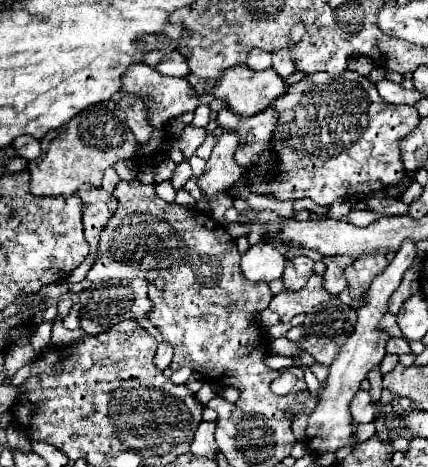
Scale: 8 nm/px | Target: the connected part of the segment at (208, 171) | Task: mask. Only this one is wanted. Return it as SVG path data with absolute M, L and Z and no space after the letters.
M223 133L219 137L211 157L207 159L207 165L201 177L197 179L197 185L203 191L203 195L209 197L209 195L227 191L235 183L235 179L241 177L243 169L233 159L237 145L239 145L239 139L235 133Z

